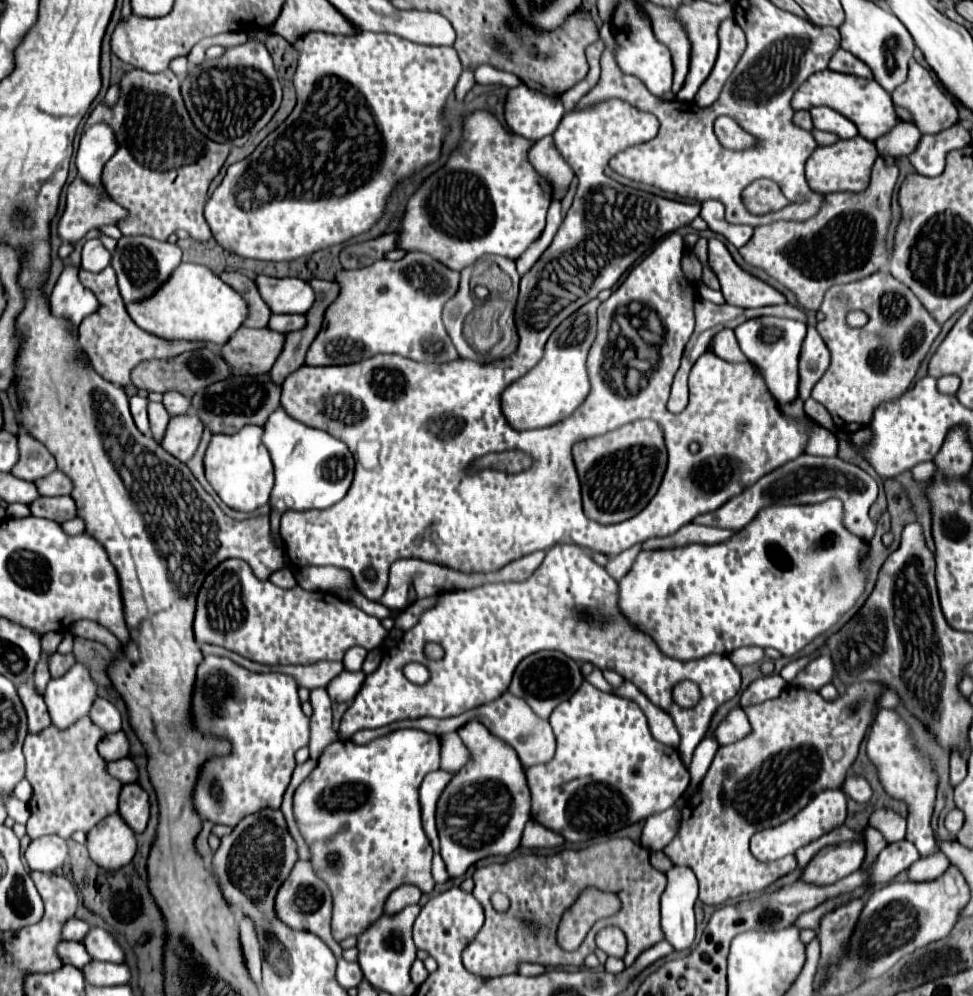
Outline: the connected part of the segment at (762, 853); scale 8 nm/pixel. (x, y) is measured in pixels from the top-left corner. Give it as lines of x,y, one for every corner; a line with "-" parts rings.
823,790
797,816
775,828
765,828
751,838
751,852
759,862
773,862
787,854
795,854
801,846
817,840
831,828
843,824
847,817
847,799
842,790

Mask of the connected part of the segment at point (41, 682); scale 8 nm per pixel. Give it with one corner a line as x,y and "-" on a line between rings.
41,652
41,658
39,658
39,662
37,662
37,666
35,666
35,678
33,678
33,682
35,682
35,686
37,686
37,690
43,694
43,690
45,690
45,686
47,686
47,682
51,680
51,674
49,674
49,666
47,666
47,660
49,660
49,652

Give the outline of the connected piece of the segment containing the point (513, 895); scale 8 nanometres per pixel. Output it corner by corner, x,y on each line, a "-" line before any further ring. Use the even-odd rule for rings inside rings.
613,838
607,842
595,844
595,846
587,846
583,850
563,850
553,856
547,856
547,860
545,856
537,856
537,854
517,856
503,864
489,864
489,866
477,868
473,874
473,880
475,880
473,896
481,902
485,910
485,924
479,930
479,934
473,938
473,942
469,942
469,946
463,950
463,964
469,972
477,976
493,978
493,976
503,976
503,974
515,974
519,962
537,962
543,966
583,966
585,956
595,952
595,934
605,926
617,926
625,932
627,936
625,966
631,966
641,952
645,952
649,946
655,946
657,942
663,940
663,930
659,922
659,896
663,894
667,886
667,876
649,864
649,850
643,848
641,844
635,844
629,838
-
585,888
613,892
621,900
621,910
611,918
597,920
593,928
589,930
587,938
583,940
583,944
575,952
565,952
557,944
557,926
561,922
563,912
573,906
573,902
579,898
579,894
-
493,892
507,894
507,898
511,900
509,910
497,912
491,906

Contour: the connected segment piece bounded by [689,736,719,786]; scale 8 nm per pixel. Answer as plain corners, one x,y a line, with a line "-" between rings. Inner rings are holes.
705,736
699,746
695,748
695,756
693,756
693,762
691,762
691,786
699,784
699,780
705,776
715,752
719,750
719,744
717,744
717,738
715,736

